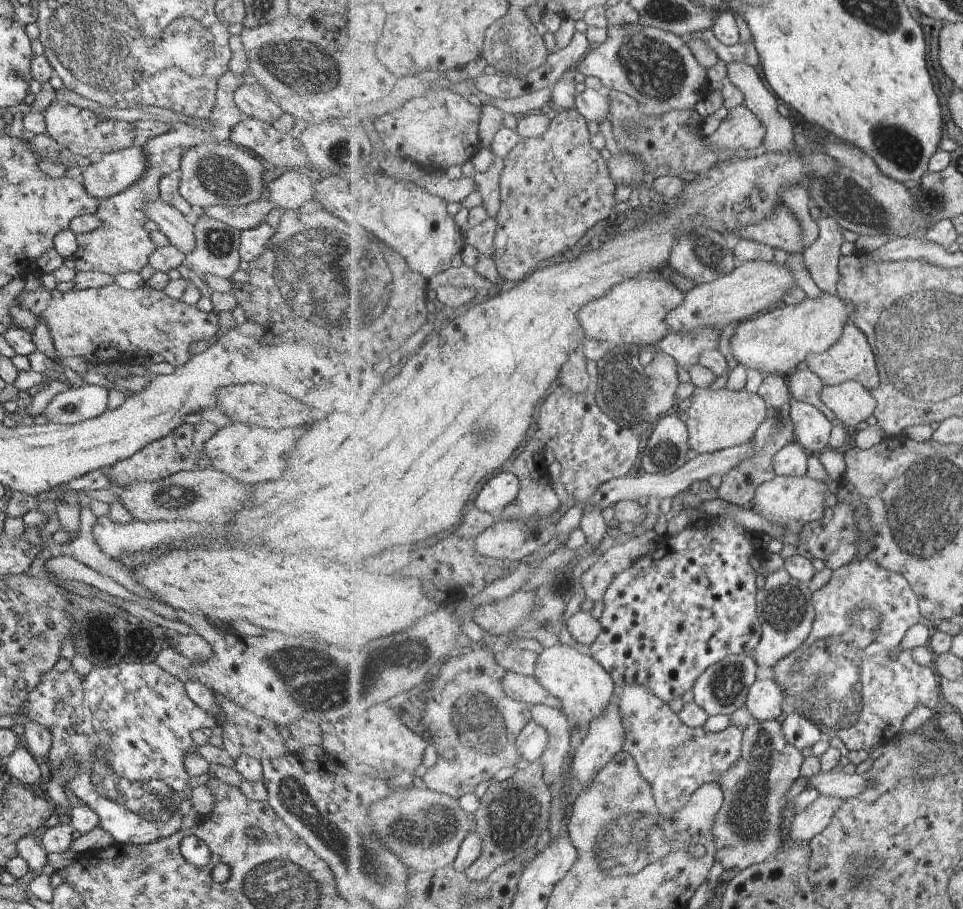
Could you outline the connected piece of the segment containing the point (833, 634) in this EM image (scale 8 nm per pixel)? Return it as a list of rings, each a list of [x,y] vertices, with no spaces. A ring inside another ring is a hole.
[[[864,505],[856,507],[854,517],[861,536],[861,556],[835,570],[829,584],[813,592],[816,618],[812,634],[799,650],[793,650],[776,662],[772,670],[773,678],[781,690],[785,688],[788,692],[783,702],[785,716],[798,709],[804,718],[817,727],[824,739],[837,736],[844,743],[845,751],[865,751],[871,746],[883,745],[897,738],[905,718],[916,708],[925,706],[935,714],[942,693],[938,672],[921,666],[913,656],[913,649],[902,648],[908,631],[924,621],[919,598],[903,574],[891,572],[869,558],[873,526]]]

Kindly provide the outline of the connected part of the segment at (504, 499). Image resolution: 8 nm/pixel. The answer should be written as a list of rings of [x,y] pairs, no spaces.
[[[500,472],[483,486],[481,494],[474,499],[472,506],[497,515],[507,508],[519,492],[519,478],[510,472]]]

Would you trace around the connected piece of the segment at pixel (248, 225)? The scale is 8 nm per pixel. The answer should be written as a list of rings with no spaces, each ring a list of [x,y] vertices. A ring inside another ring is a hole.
[[[257,200],[239,207],[209,206],[201,211],[195,211],[193,217],[204,214],[207,218],[213,218],[213,220],[220,221],[241,232],[259,226],[273,208],[275,205],[271,204],[269,200]]]

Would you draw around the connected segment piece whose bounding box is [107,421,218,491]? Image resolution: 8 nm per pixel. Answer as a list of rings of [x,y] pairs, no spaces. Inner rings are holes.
[[[200,421],[197,424],[182,423],[172,433],[145,444],[132,456],[112,466],[107,466],[109,468],[107,476],[111,478],[111,489],[118,491],[120,488],[133,484],[133,482],[157,482],[179,471],[208,469],[210,459],[203,452],[203,446],[204,442],[209,440],[217,430],[215,424],[206,421]]]

